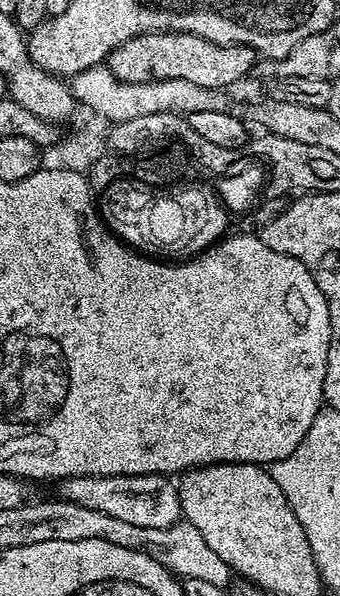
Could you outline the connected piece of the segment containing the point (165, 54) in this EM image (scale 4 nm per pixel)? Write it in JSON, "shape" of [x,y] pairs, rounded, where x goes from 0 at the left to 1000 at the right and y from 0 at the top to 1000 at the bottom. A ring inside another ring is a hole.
{"shape":[[[468,54],[462,57],[403,57],[365,67],[318,92],[318,109],[344,131],[368,138],[438,138],[444,134],[556,134],[606,148],[676,148],[732,117],[753,111],[753,87],[735,77],[650,77],[574,57],[532,54]]]}

